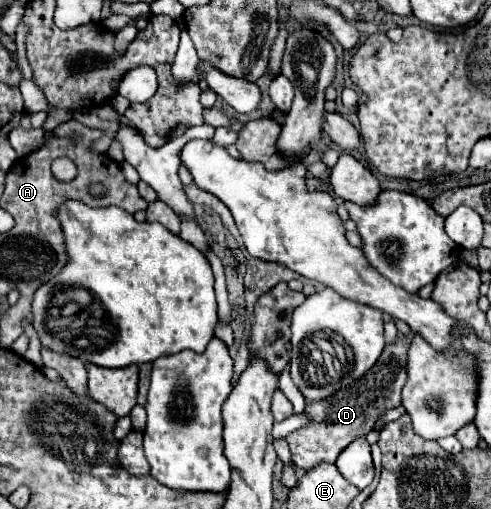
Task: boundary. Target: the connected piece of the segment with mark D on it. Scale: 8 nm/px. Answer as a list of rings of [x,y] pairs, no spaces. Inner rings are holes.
[[[412,336],[396,338],[396,342],[386,344],[378,362],[350,386],[340,388],[326,400],[306,400],[306,414],[312,420],[310,426],[294,430],[286,442],[292,452],[292,462],[296,468],[312,470],[314,464],[320,462],[336,462],[340,452],[352,444],[358,436],[366,436],[374,430],[376,420],[392,408],[400,406],[400,392],[406,384],[406,360],[408,348],[412,344]]]

